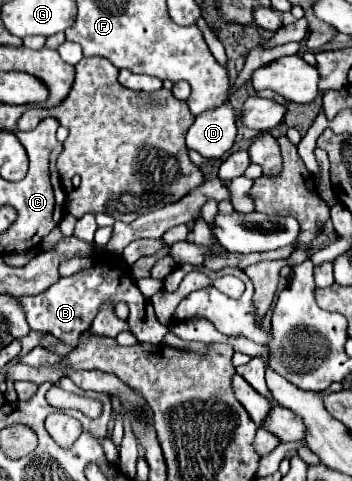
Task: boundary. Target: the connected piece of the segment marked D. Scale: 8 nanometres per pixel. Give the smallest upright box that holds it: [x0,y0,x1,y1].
[186,103,236,159]

